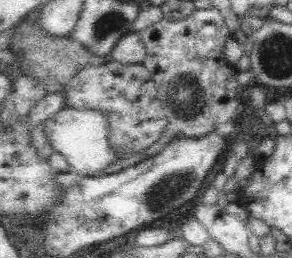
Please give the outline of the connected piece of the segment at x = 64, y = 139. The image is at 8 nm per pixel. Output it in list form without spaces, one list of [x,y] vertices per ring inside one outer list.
[[[63,107],[57,114],[48,118],[46,135],[55,151],[60,152],[65,158],[70,170],[85,177],[98,177],[104,170],[115,164],[123,156],[110,147],[108,137],[109,121],[106,114],[91,110],[90,108]]]

